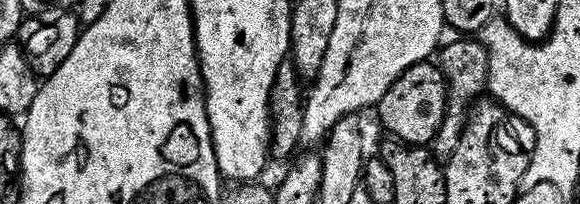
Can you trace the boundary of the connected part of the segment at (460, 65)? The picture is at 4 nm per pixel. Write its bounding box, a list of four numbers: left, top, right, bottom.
[433,36,491,164]

